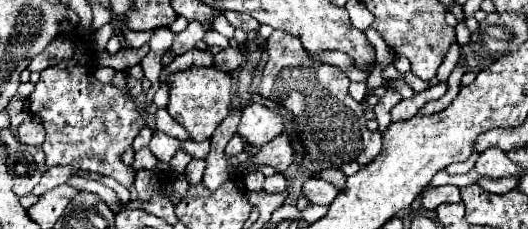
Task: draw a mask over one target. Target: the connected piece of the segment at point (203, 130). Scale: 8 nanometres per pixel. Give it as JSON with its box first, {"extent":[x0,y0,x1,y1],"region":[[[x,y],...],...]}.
{"extent":[166,67,232,141],"region":[[[188,67],[184,71],[170,73],[166,83],[170,87],[170,101],[166,109],[172,119],[192,135],[192,141],[210,139],[222,119],[230,115],[228,105],[232,101],[232,79],[228,73],[222,73],[214,67]]]}

